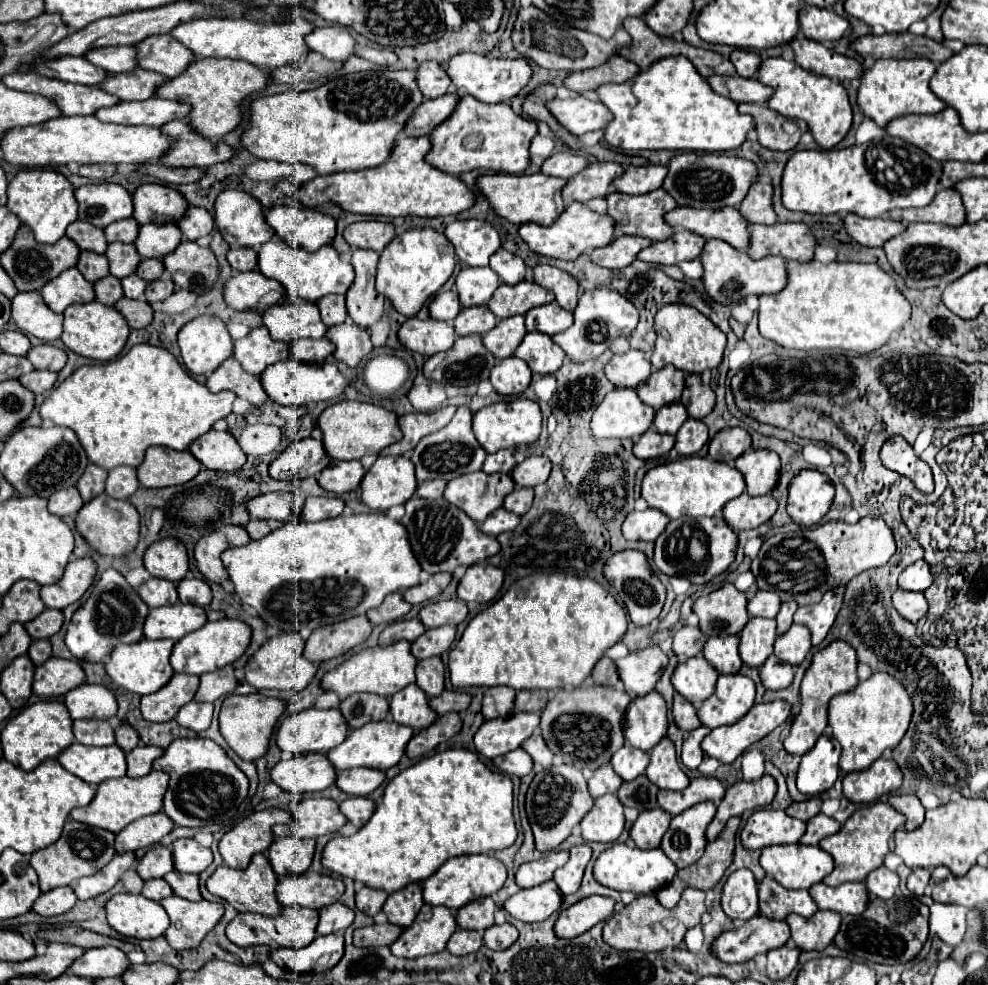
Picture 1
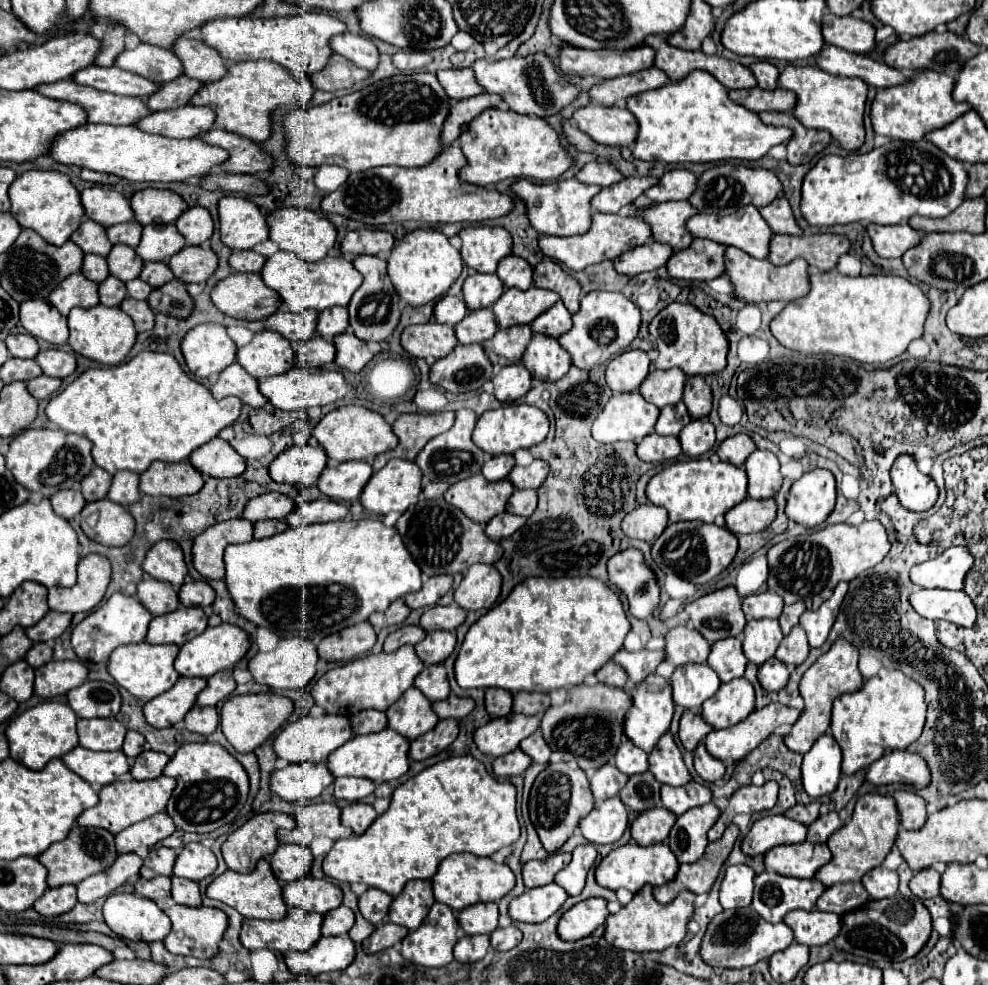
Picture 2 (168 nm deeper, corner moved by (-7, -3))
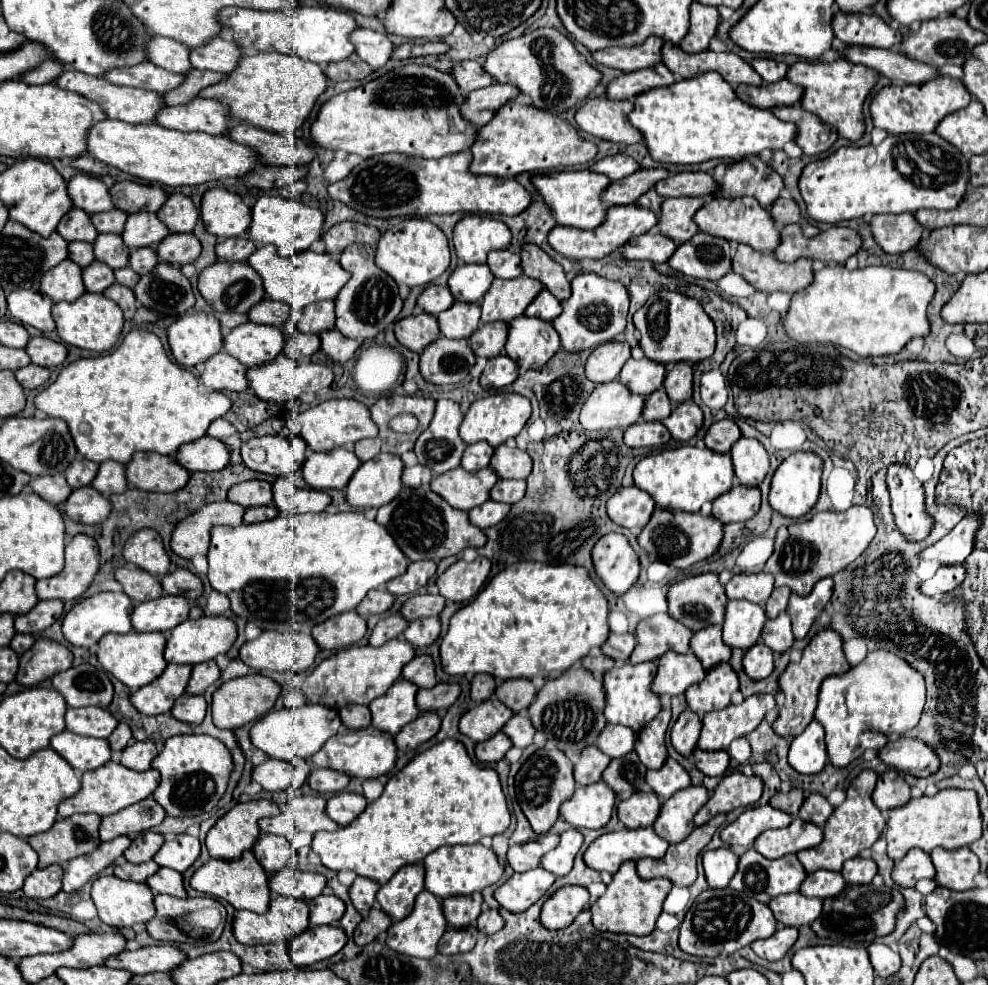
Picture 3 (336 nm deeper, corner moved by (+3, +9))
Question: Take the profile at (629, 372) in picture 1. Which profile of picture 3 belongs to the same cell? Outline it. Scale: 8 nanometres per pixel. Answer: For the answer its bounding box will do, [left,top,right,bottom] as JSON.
[585,340,631,384]

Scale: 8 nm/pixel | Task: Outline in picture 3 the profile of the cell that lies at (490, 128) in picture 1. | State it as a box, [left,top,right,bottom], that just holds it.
[471,102,599,178]

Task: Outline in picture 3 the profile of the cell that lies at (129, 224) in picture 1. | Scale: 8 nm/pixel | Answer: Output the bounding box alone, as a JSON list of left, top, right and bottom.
[91,210,127,234]

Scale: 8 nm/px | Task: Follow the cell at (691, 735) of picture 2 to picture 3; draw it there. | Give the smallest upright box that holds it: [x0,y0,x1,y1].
[671,710,701,758]

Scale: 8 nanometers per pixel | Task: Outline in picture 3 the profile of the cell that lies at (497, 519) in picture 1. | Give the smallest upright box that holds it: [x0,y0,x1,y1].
[469,500,509,530]

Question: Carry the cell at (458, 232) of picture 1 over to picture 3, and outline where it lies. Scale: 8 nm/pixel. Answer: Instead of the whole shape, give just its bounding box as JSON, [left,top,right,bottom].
[453,214,511,264]

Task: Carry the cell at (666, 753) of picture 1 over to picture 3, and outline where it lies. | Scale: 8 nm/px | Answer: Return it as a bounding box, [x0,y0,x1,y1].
[635,708,671,770]

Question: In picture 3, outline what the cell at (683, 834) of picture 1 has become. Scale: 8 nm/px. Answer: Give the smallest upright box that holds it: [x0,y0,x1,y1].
[653,786,709,844]

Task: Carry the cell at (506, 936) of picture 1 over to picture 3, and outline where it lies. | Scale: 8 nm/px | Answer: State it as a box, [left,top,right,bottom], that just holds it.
[477,910,503,934]

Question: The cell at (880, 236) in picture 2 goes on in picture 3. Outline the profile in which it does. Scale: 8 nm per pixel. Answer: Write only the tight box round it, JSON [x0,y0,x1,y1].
[871,214,923,254]

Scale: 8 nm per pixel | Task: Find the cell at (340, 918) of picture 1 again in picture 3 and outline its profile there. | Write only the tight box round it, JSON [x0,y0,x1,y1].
[309,894,345,926]

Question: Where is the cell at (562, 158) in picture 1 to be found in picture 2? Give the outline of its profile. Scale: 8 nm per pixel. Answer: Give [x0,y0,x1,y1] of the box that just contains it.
[575,160,623,186]

